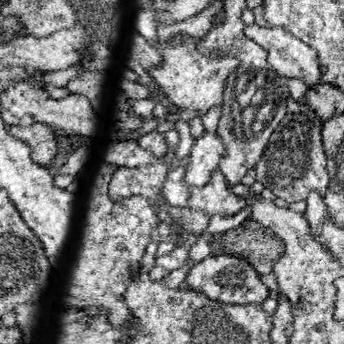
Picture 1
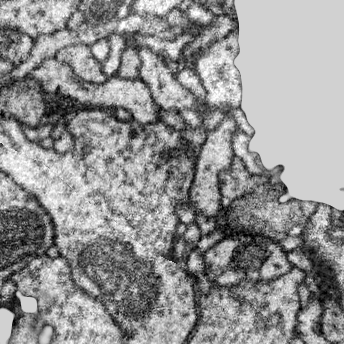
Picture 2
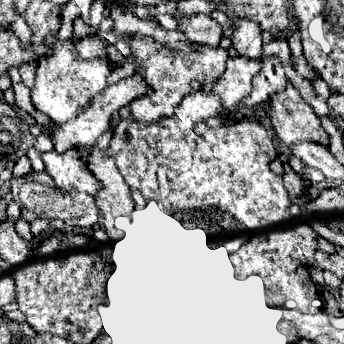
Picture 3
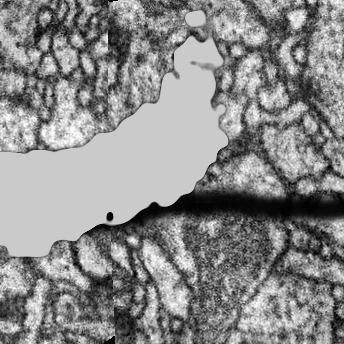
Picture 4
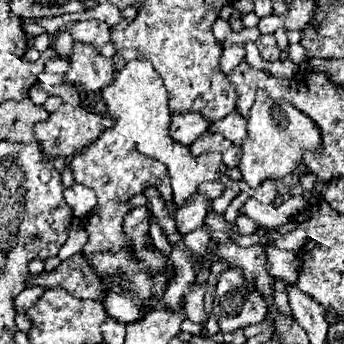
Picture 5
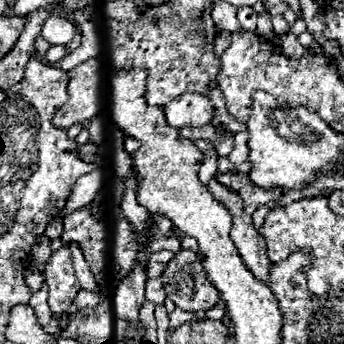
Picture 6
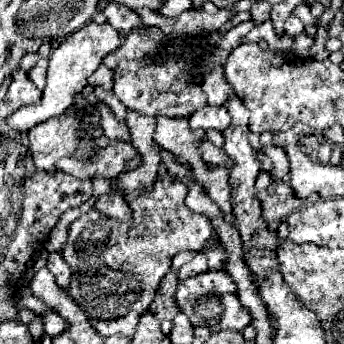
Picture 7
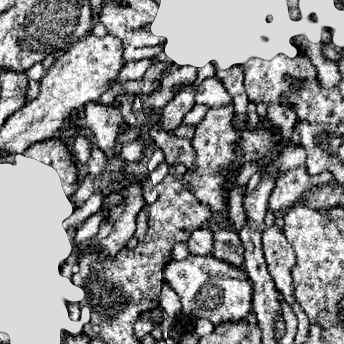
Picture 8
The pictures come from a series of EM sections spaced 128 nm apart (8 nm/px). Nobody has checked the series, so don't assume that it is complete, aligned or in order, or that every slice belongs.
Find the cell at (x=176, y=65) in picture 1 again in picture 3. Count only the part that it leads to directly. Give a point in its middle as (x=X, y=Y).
(x=63, y=83)

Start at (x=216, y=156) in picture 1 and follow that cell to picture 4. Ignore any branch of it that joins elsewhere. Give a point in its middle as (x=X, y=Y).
(x=176, y=297)

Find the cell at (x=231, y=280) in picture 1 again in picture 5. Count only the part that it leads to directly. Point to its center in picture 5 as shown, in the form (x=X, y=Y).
(x=237, y=305)

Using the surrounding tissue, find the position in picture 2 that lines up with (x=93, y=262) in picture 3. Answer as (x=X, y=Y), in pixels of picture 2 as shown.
(x=231, y=313)

